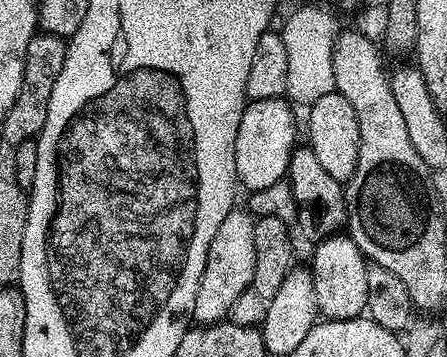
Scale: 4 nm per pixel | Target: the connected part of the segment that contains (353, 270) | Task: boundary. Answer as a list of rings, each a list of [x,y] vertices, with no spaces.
[[[350,236],[326,237],[314,246],[309,268],[313,275],[313,291],[317,295],[317,307],[328,321],[348,321],[364,316],[369,295],[369,282],[365,280],[368,260],[353,243]]]

